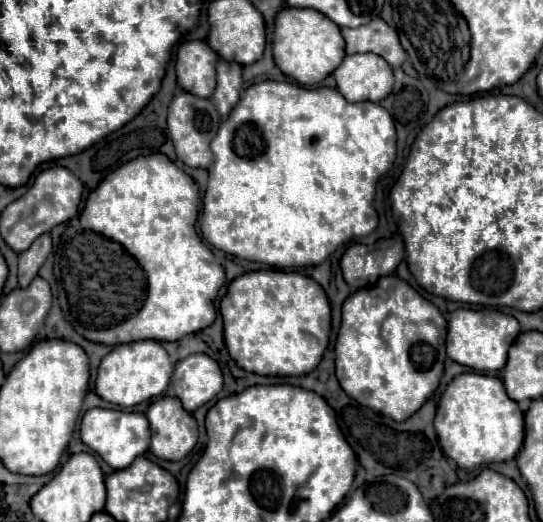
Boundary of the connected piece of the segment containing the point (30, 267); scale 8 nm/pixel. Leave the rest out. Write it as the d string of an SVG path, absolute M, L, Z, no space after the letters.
M39 236L29 250L19 254L19 288L27 288L51 252L51 236Z

